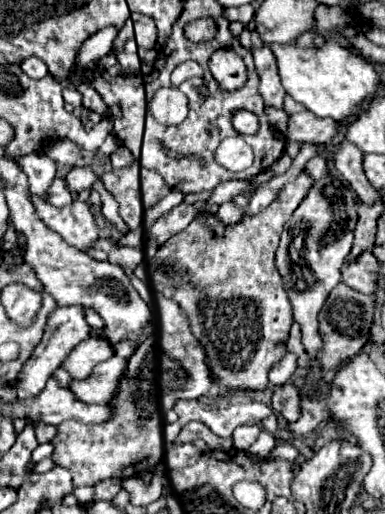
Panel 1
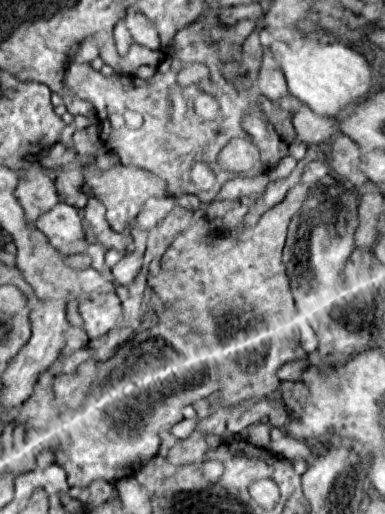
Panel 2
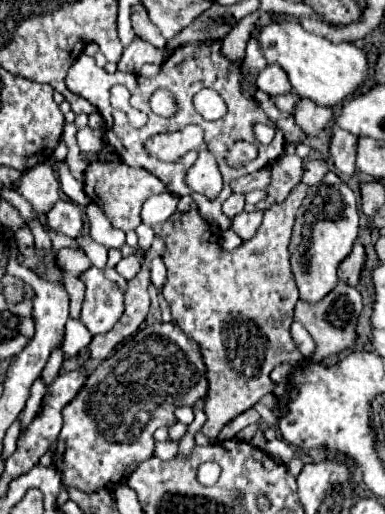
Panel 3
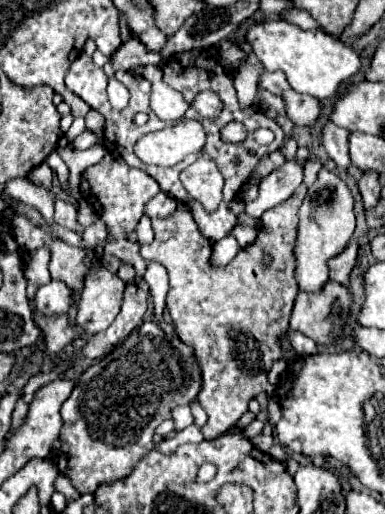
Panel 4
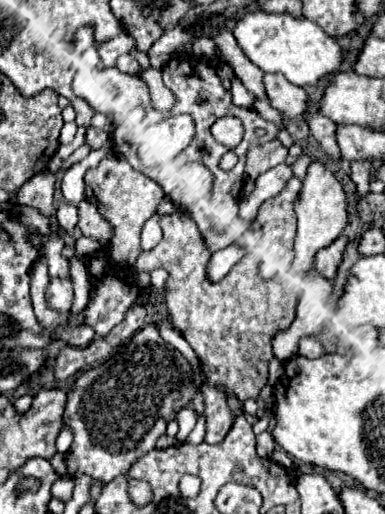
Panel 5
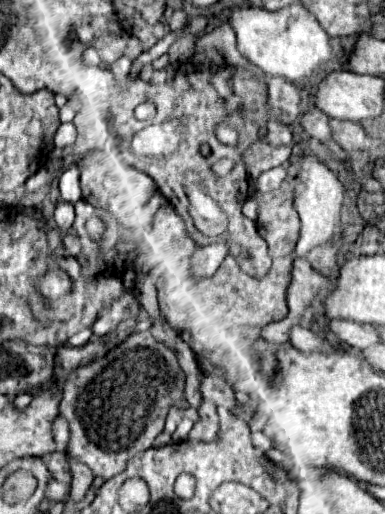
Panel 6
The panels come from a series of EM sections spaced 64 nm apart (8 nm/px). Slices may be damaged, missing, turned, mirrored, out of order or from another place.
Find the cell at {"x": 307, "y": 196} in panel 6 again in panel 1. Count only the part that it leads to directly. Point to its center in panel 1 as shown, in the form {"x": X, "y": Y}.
{"x": 317, "y": 237}

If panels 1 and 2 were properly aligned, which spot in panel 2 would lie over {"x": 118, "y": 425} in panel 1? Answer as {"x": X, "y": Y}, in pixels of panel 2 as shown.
{"x": 111, "y": 424}

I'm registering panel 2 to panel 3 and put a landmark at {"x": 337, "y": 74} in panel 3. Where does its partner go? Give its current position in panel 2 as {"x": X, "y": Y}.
{"x": 333, "y": 76}

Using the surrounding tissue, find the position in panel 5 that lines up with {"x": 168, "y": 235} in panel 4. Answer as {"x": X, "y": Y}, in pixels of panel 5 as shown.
{"x": 173, "y": 239}

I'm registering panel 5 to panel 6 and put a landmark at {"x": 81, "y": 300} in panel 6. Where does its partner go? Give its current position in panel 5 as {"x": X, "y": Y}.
{"x": 84, "y": 300}

